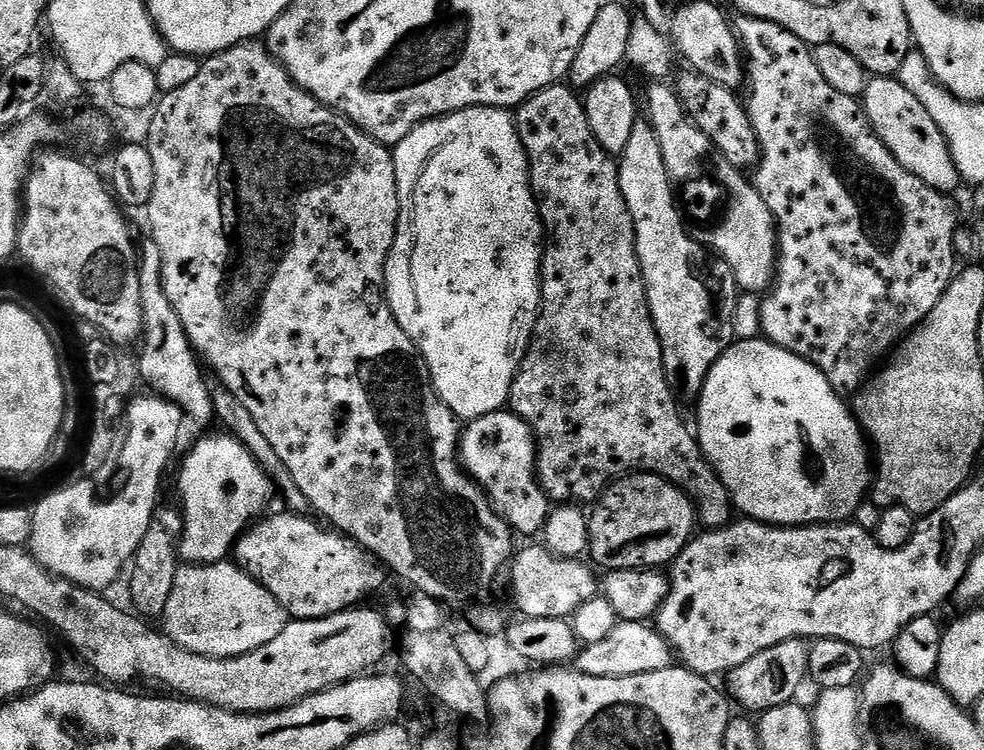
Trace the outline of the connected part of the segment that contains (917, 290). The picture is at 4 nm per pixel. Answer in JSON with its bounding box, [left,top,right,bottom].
[735,15,958,398]

